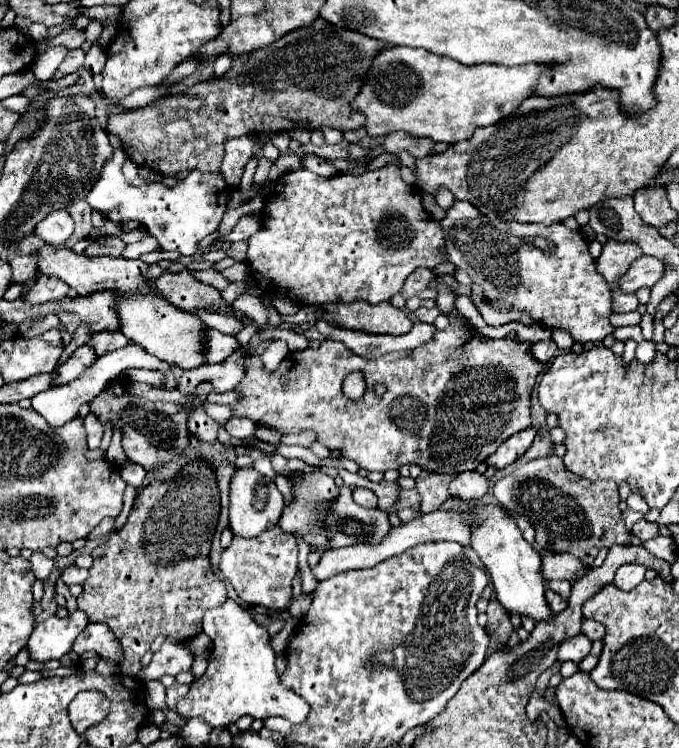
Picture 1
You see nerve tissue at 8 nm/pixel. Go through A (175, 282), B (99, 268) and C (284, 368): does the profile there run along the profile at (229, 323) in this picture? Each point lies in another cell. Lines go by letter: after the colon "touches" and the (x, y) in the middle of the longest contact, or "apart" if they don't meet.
A: touches (207, 309)
B: touches (199, 320)
C: apart

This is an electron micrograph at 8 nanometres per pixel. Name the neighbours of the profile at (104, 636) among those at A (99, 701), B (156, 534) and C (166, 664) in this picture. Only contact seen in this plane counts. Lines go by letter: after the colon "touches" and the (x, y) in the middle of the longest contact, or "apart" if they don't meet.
A: apart
B: touches (114, 635)
C: apart

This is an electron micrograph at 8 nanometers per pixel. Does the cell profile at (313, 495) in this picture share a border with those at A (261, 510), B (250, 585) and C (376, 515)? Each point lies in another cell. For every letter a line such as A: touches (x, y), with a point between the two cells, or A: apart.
A: touches (280, 514)
B: touches (284, 530)
C: touches (324, 514)

